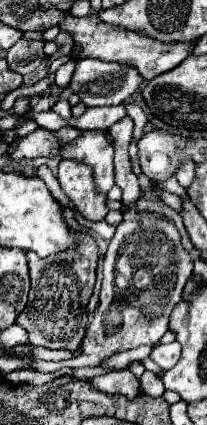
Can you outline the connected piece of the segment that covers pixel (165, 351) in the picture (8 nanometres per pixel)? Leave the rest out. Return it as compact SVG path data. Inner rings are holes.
M177 341L167 343L167 345L157 345L151 351L151 359L161 367L161 369L173 369L181 357L181 345Z

